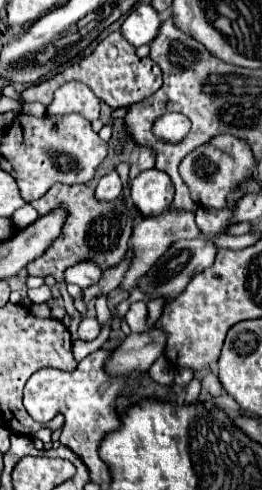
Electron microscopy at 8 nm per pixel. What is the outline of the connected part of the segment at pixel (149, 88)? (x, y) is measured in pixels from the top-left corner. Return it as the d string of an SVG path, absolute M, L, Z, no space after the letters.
M116 31L116 33L110 33L102 43L98 43L98 47L96 47L96 51L92 55L84 57L76 65L64 65L64 69L56 77L28 87L22 93L22 97L24 97L26 103L40 101L42 105L48 107L52 103L52 99L54 99L54 91L60 85L68 83L68 81L82 81L82 83L86 83L100 101L104 101L112 109L120 109L120 107L128 107L128 105L140 103L146 97L154 95L162 87L162 71L160 71L160 67L150 57L144 57L144 59L138 57L136 55L136 47L132 47L122 37L122 33Z

